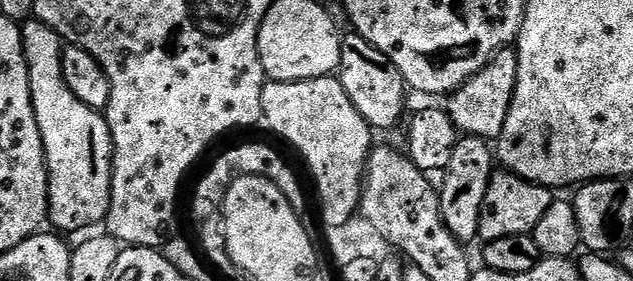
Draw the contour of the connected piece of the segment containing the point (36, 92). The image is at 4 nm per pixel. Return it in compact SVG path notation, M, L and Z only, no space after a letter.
M30 18L21 24L21 41L25 51L25 61L29 67L29 85L31 86L31 102L35 110L35 122L39 122L39 134L43 138L45 161L49 171L49 219L56 231L81 232L92 224L100 225L109 212L111 202L111 178L113 177L113 139L109 123L104 115L91 106L83 106L71 90L67 90L67 82L63 82L61 49L63 41L55 30L47 27L42 20Z

